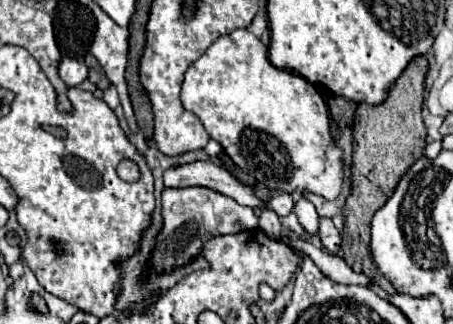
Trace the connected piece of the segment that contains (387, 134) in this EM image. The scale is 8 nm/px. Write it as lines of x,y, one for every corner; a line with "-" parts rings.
417,56
411,60
411,64
405,68
405,72
399,76
399,80
393,86
393,94
389,92
387,100
379,106
359,104
355,112
355,124
353,124
353,164
351,164
351,196
345,202
343,216
345,222
353,222
353,226
359,230
361,246
357,236
351,236
347,232
349,224
345,224
343,230
343,242
341,252
345,262
353,268
357,260
363,260
363,274
379,284
387,294
395,294
397,290
391,286
391,282
377,270
373,264
371,252
369,252
369,222
373,220
373,214
385,204
385,200
395,192
401,176
409,170
409,166
423,156
425,150
425,126
421,118
423,108
423,82
427,74
427,58

